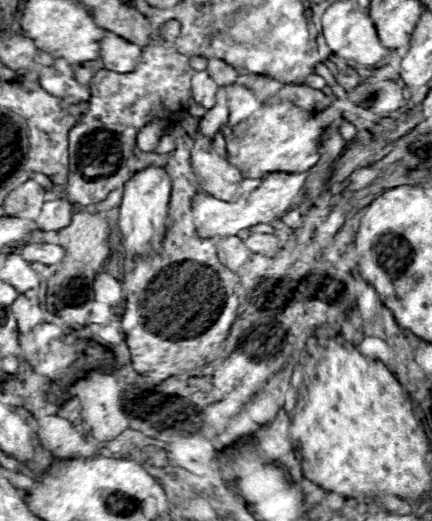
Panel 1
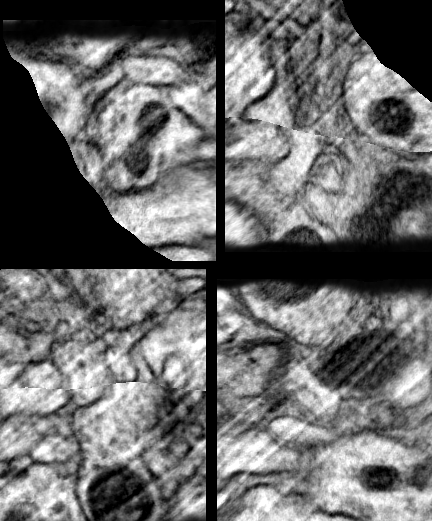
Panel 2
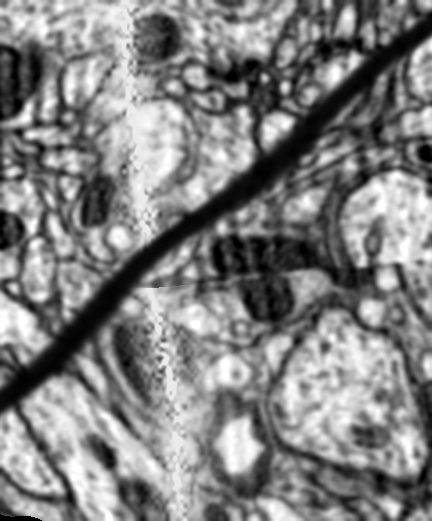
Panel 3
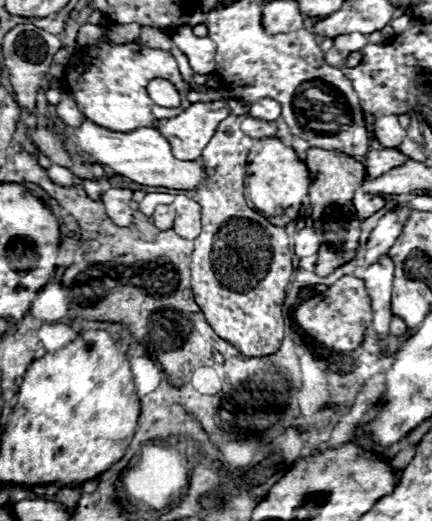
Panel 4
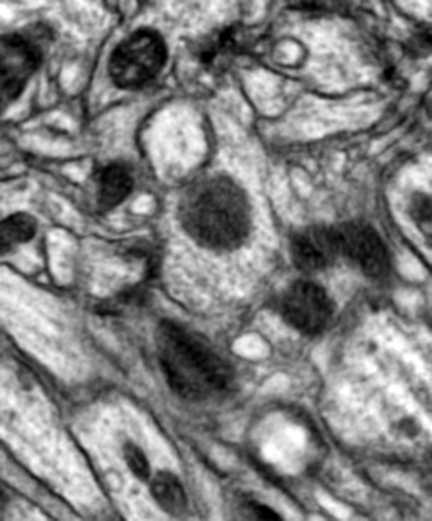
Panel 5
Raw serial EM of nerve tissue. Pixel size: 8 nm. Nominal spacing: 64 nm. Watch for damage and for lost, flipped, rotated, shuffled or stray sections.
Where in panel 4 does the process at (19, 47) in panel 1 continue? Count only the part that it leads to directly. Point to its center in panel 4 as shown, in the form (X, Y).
(364, 12)

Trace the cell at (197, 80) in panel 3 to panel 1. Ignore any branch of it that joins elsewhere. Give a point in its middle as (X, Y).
(148, 139)

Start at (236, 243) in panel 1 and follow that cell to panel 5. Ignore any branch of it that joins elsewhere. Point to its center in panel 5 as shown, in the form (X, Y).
(279, 189)

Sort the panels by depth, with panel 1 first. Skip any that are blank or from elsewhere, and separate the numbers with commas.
1, 2, 4, 5, 3

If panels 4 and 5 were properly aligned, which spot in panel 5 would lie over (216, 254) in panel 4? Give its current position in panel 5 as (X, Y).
(245, 216)

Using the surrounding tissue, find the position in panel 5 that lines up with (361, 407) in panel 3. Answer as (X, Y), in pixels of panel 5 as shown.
(401, 401)

